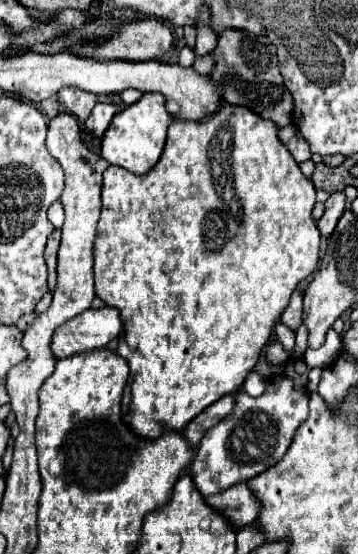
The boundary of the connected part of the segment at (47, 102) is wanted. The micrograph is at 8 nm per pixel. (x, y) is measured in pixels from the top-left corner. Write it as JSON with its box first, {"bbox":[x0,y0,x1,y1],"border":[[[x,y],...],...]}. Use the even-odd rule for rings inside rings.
{"bbox":[40,95,66,120],"border":[[[52,95],[52,97],[49,97],[48,99],[45,99],[44,101],[40,102],[40,109],[42,113],[47,115],[49,120],[51,120],[55,115],[61,112],[65,112],[66,108],[60,101],[58,101],[58,96]]]}

